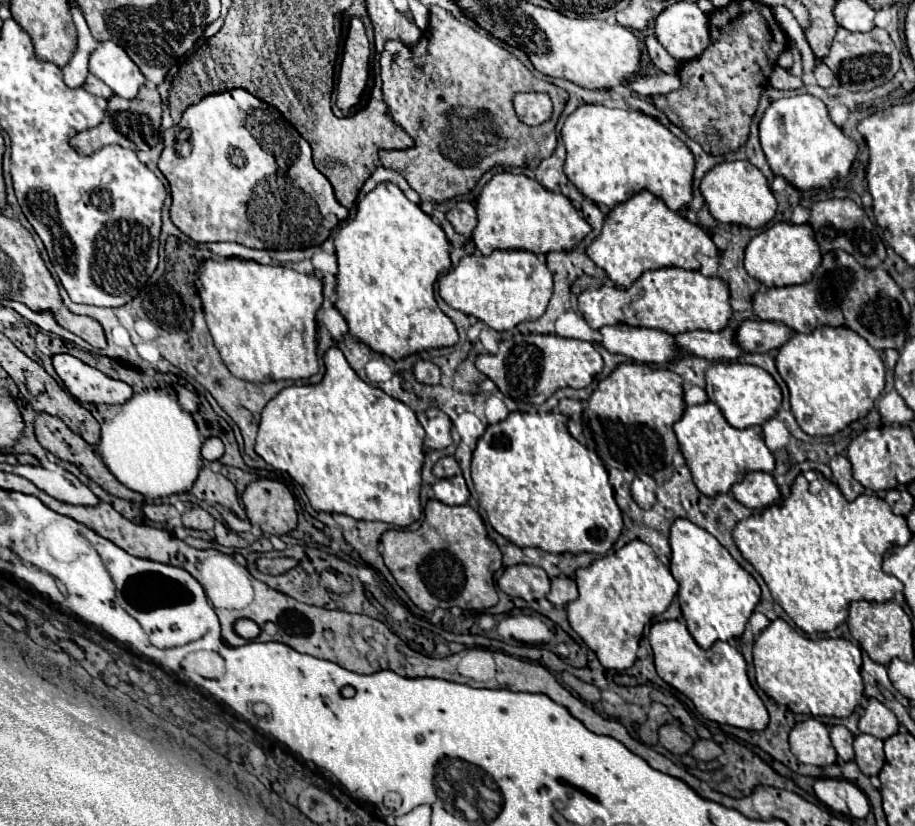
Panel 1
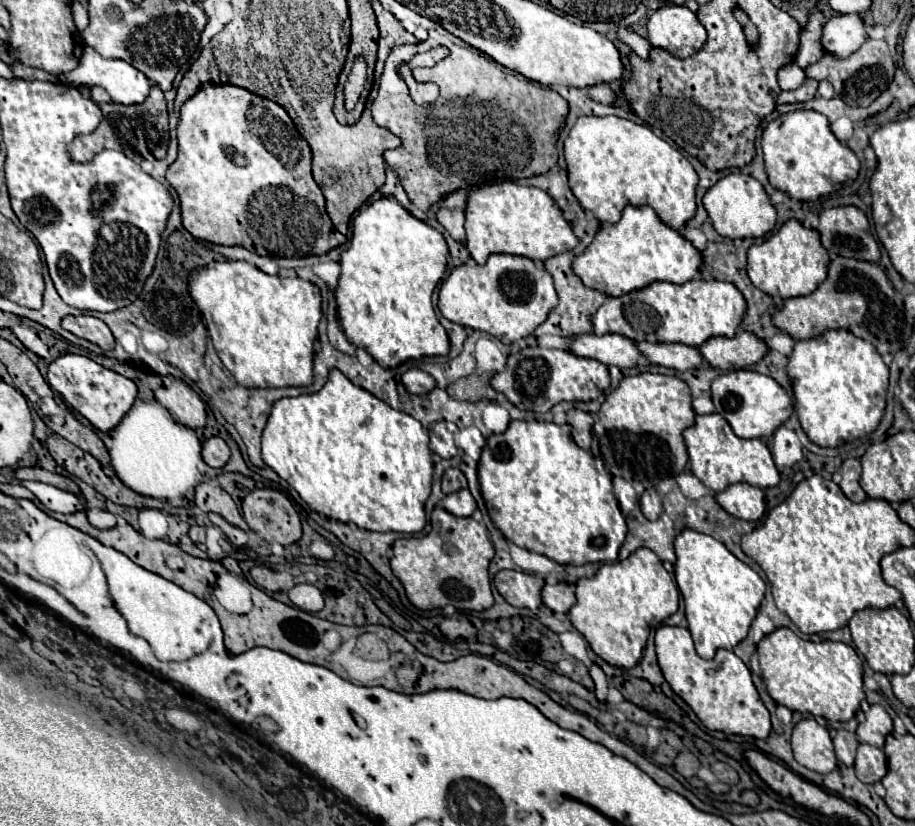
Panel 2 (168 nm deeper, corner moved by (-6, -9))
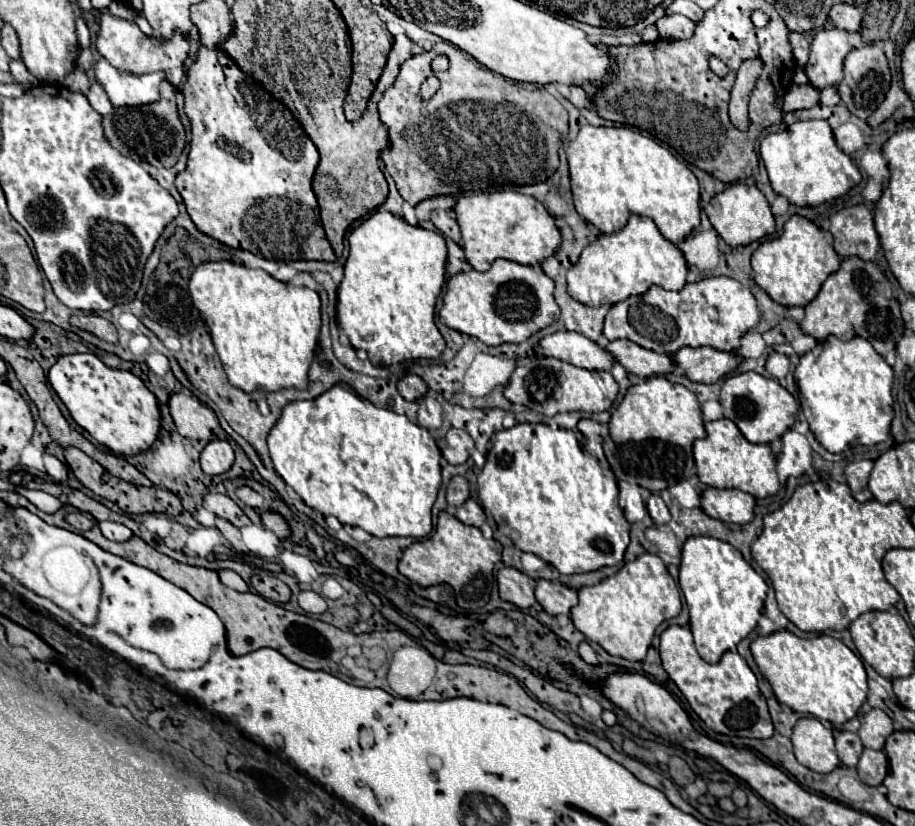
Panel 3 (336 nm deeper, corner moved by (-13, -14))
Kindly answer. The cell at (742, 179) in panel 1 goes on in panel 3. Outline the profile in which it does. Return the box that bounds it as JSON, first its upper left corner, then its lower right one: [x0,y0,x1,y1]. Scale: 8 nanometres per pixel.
[703,182,775,246]

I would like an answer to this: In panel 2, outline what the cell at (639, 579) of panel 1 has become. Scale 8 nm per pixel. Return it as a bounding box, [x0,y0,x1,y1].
[568,547,680,667]

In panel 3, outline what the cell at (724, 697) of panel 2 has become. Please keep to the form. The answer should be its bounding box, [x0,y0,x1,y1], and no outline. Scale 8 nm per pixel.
[659,626,773,738]

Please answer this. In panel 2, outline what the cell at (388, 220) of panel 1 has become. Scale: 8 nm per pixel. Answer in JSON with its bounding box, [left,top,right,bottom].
[336,197,450,367]

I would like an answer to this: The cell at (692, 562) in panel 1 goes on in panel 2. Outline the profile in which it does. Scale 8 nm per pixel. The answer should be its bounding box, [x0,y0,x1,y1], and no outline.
[674,529,766,659]

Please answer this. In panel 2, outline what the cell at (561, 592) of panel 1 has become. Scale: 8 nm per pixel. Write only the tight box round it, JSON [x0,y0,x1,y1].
[542,583,576,613]

